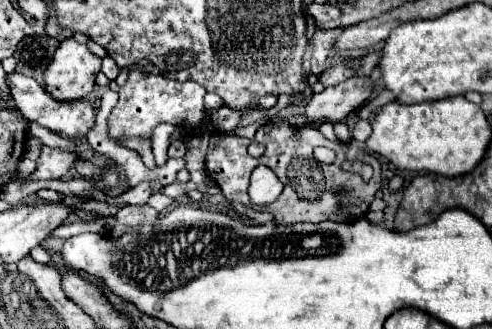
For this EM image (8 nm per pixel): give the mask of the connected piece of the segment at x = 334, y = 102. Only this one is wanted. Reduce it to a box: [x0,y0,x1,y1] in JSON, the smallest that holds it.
[305,77,373,123]

